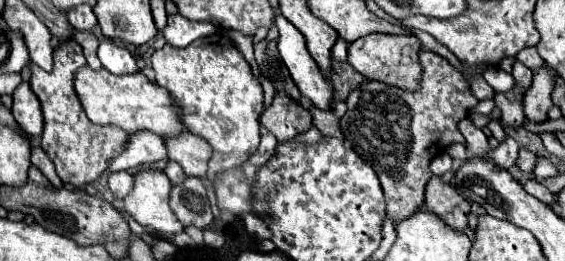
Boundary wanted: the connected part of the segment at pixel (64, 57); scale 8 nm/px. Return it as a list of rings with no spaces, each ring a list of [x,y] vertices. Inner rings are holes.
[[[63,40],[63,44],[61,42],[57,44],[53,52],[53,60],[55,64],[51,72],[45,72],[37,64],[31,64],[29,86],[39,98],[45,116],[41,148],[51,158],[59,178],[65,184],[83,188],[87,184],[93,184],[107,170],[109,162],[125,150],[129,136],[125,132],[119,132],[119,128],[101,128],[91,124],[91,120],[87,120],[87,114],[83,112],[83,106],[79,104],[79,98],[73,88],[75,72],[87,66],[81,46],[75,40]]]

